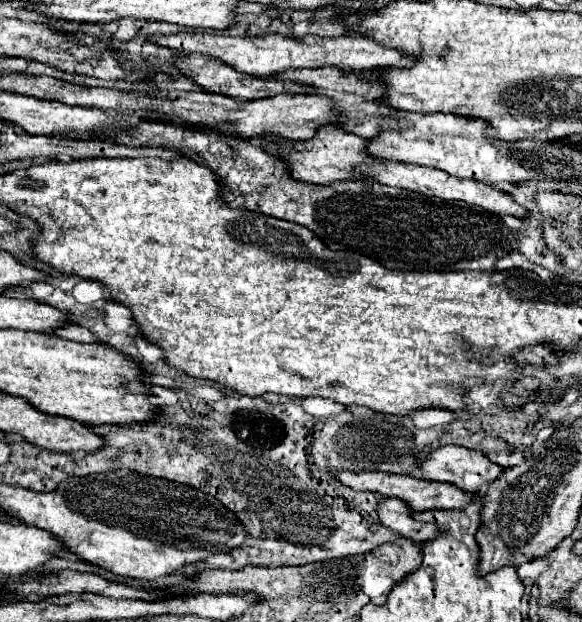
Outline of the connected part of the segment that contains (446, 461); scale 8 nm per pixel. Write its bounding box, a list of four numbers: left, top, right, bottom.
[421,446,505,494]

